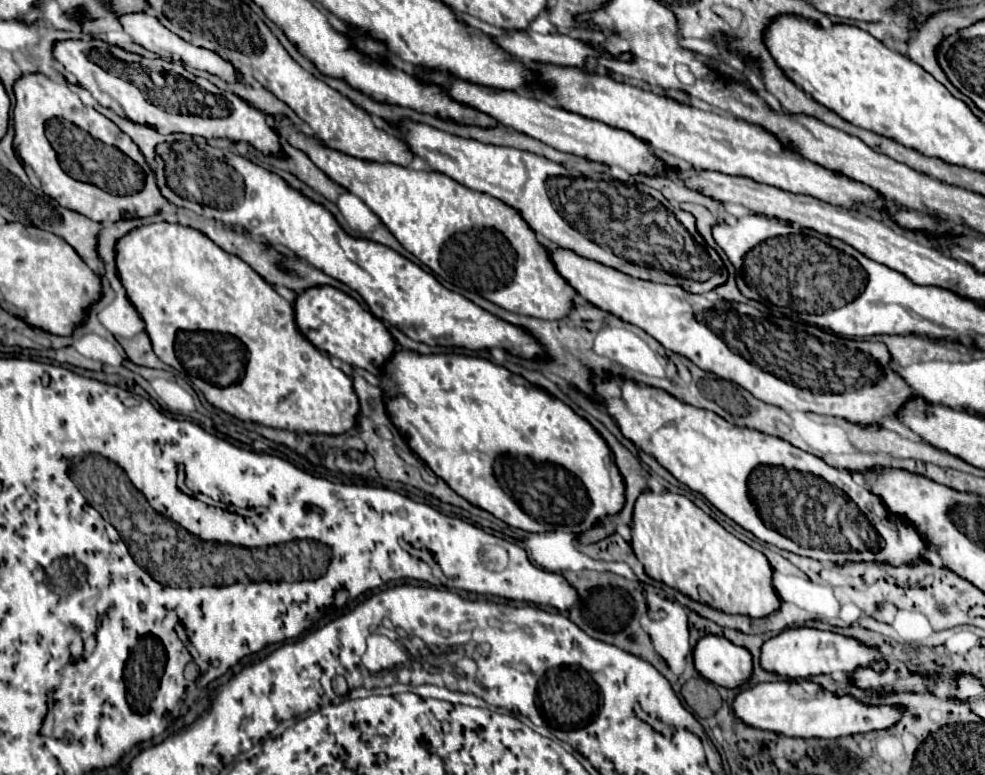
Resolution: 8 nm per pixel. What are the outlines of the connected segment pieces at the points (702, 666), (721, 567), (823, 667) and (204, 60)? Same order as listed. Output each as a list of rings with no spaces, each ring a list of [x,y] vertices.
[[[703,636],[693,648],[695,670],[709,682],[725,688],[741,686],[751,676],[751,654],[723,636]]]
[[[643,492],[635,504],[633,518],[633,552],[643,564],[649,578],[667,584],[669,588],[689,596],[695,602],[707,604],[725,614],[743,614],[749,618],[765,618],[781,608],[781,598],[773,588],[773,568],[769,560],[749,544],[729,534],[721,524],[697,508],[691,500],[679,494],[655,494]]]
[[[813,628],[785,630],[775,638],[769,638],[761,646],[761,668],[775,672],[787,678],[807,678],[813,674],[831,674],[831,672],[851,672],[859,666],[871,666],[875,670],[887,668],[885,660],[877,658],[877,650],[863,646],[855,638],[843,638],[833,632],[821,632]]]
[[[147,10],[147,12],[141,12],[141,14],[127,14],[127,16],[121,18],[121,24],[123,24],[125,32],[127,32],[137,44],[141,44],[143,48],[155,52],[157,56],[165,56],[165,58],[171,58],[171,60],[179,60],[179,62],[183,62],[183,64],[187,64],[187,66],[191,66],[191,68],[197,68],[197,70],[205,70],[205,72],[209,72],[209,74],[215,74],[215,76],[219,76],[221,80],[227,80],[227,82],[241,82],[241,74],[237,72],[237,68],[235,68],[231,62],[219,58],[215,52],[211,52],[211,50],[207,50],[207,48],[199,48],[199,46],[193,46],[193,44],[185,42],[183,38],[179,38],[177,34],[173,34],[171,30],[167,30],[149,10]]]

